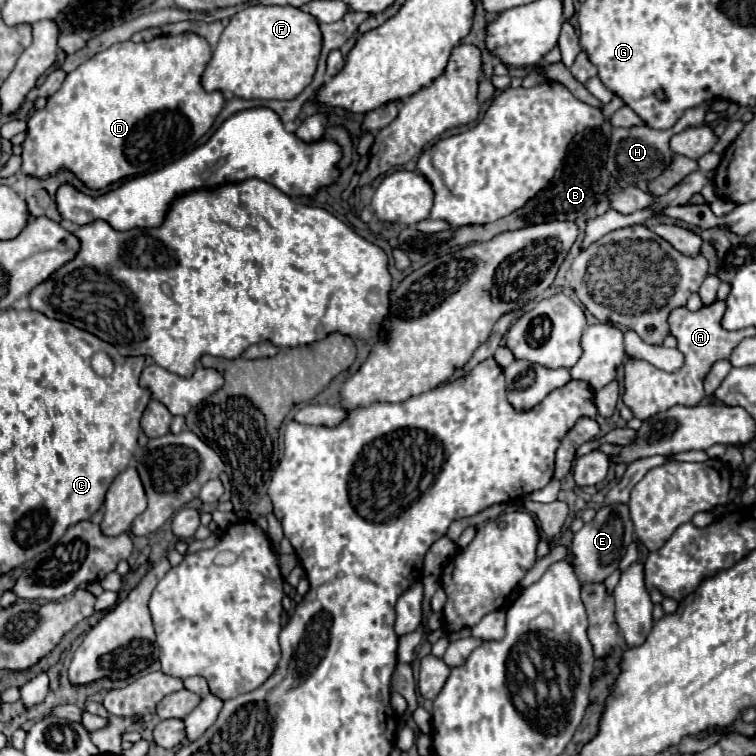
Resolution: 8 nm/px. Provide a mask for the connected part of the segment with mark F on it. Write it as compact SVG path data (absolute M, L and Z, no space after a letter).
M248 5L222 31L202 75L202 87L230 91L242 99L294 99L312 83L320 49L322 33L310 13L292 5Z

